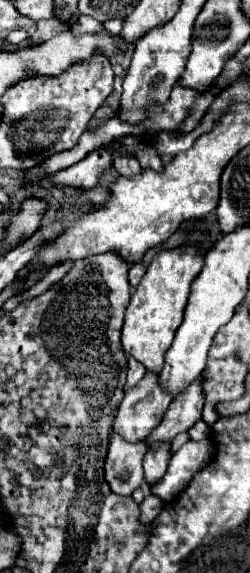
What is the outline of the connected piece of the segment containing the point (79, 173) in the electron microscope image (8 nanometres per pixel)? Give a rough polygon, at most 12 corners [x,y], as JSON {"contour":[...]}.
{"contour":[[103,147],[51,175],[43,187],[95,187],[113,157]]}

